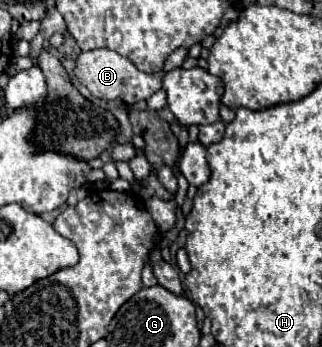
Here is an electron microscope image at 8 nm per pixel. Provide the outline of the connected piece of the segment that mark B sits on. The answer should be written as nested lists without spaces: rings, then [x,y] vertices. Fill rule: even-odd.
[[[176,49],[164,63],[162,71],[158,73],[144,73],[140,71],[130,59],[118,55],[116,51],[88,51],[88,53],[80,53],[78,59],[76,59],[76,67],[74,67],[74,75],[76,79],[88,87],[88,91],[98,97],[98,99],[108,99],[108,101],[114,101],[114,99],[120,99],[124,101],[126,105],[134,105],[138,101],[146,101],[148,97],[152,97],[160,87],[162,87],[162,81],[164,81],[164,75],[170,73],[172,69],[180,67],[186,59],[186,49]]]

